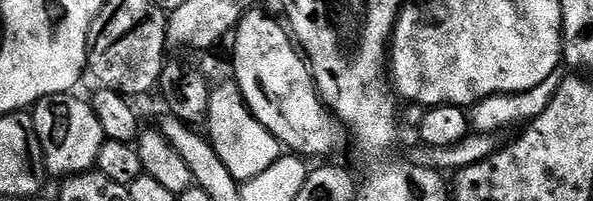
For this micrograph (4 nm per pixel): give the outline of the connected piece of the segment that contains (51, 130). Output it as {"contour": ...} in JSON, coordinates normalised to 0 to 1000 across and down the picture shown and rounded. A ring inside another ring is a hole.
{"contour":[[[123,458],[89,463],[86,483],[71,488],[54,562],[57,647],[71,716],[74,841],[78,821],[79,851],[93,861],[98,891],[153,856],[165,816],[172,721],[182,697],[157,517],[125,478]]]}

